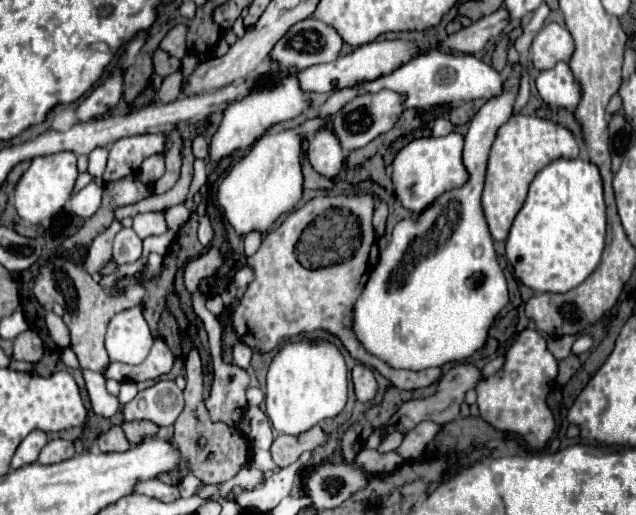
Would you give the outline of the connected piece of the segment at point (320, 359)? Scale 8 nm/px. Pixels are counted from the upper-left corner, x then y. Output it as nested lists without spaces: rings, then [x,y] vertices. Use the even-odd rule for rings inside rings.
[[[287,342],[273,358],[267,374],[267,416],[281,434],[299,436],[325,418],[335,418],[348,398],[348,374],[337,346],[329,342]]]

